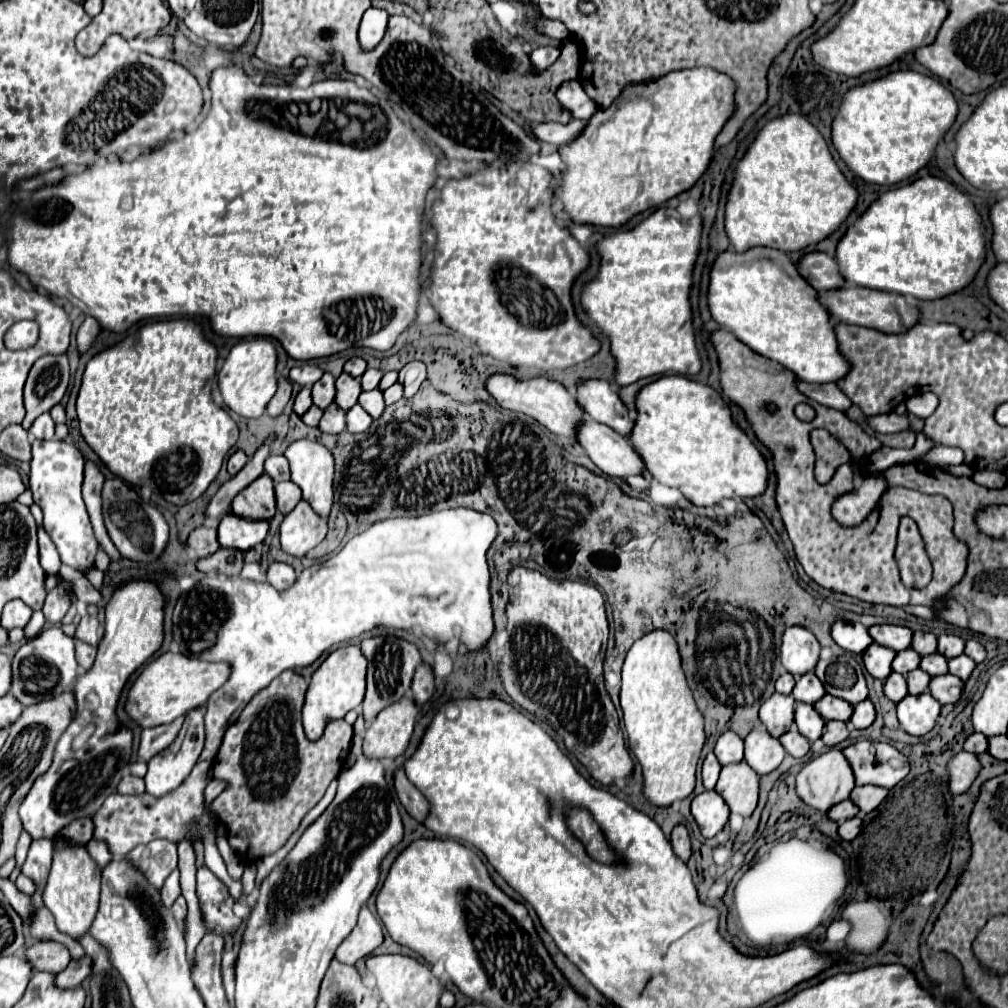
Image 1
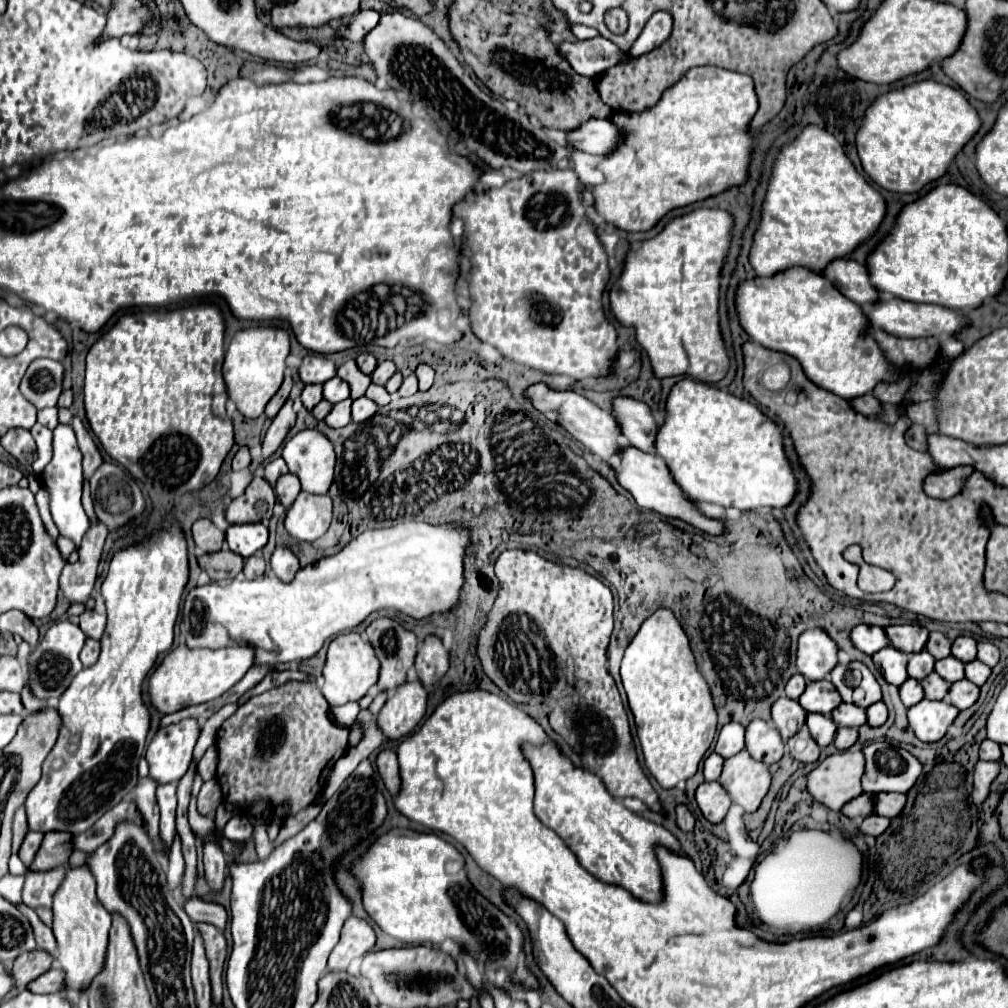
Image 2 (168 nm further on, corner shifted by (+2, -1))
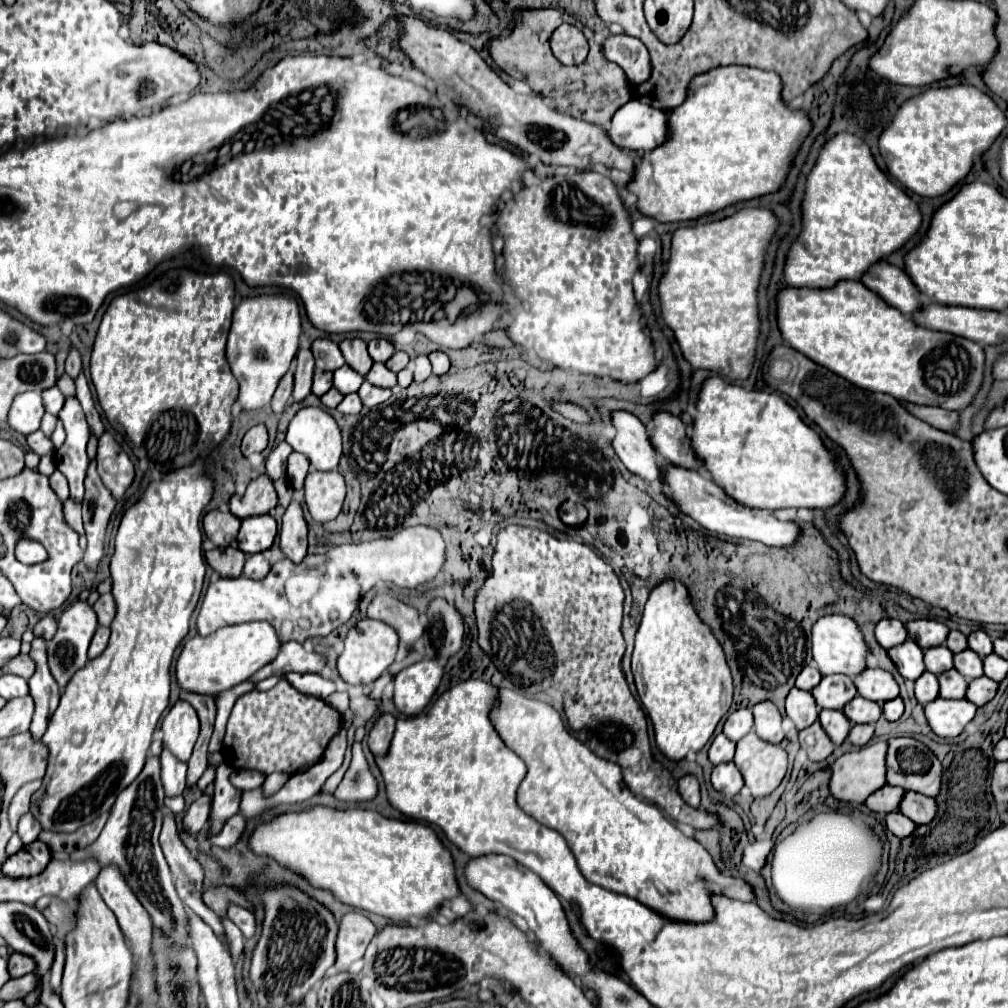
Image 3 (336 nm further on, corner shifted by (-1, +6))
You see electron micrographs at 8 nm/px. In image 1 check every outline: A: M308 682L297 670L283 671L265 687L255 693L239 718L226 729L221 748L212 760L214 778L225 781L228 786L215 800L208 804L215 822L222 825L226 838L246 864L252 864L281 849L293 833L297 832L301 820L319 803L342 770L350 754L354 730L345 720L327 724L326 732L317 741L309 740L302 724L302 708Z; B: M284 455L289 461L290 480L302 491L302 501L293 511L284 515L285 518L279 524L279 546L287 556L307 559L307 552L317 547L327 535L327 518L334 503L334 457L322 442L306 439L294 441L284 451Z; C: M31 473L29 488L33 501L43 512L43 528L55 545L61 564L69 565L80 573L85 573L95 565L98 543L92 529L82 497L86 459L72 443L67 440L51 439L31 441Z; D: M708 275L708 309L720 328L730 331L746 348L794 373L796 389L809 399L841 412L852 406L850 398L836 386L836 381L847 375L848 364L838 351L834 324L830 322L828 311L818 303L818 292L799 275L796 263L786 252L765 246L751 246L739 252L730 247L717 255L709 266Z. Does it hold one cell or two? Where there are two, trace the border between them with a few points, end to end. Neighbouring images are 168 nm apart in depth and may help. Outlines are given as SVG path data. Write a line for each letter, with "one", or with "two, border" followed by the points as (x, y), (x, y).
A: one
B: two, border (302, 500), (314, 510), (326, 519)
C: one
D: two, border (797, 379), (811, 383), (835, 382)

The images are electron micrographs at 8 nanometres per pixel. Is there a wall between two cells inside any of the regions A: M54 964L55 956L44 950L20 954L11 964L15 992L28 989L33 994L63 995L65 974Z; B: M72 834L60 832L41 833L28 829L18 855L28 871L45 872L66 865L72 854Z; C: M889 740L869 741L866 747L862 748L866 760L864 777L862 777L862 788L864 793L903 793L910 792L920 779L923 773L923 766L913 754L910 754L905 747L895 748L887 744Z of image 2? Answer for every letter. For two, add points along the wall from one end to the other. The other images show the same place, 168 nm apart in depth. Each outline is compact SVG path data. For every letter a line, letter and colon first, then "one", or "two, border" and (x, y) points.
A: two, border (53, 964), (49, 969), (33, 979), (26, 988)
B: two, border (44, 833), (36, 850), (29, 866)
C: one

